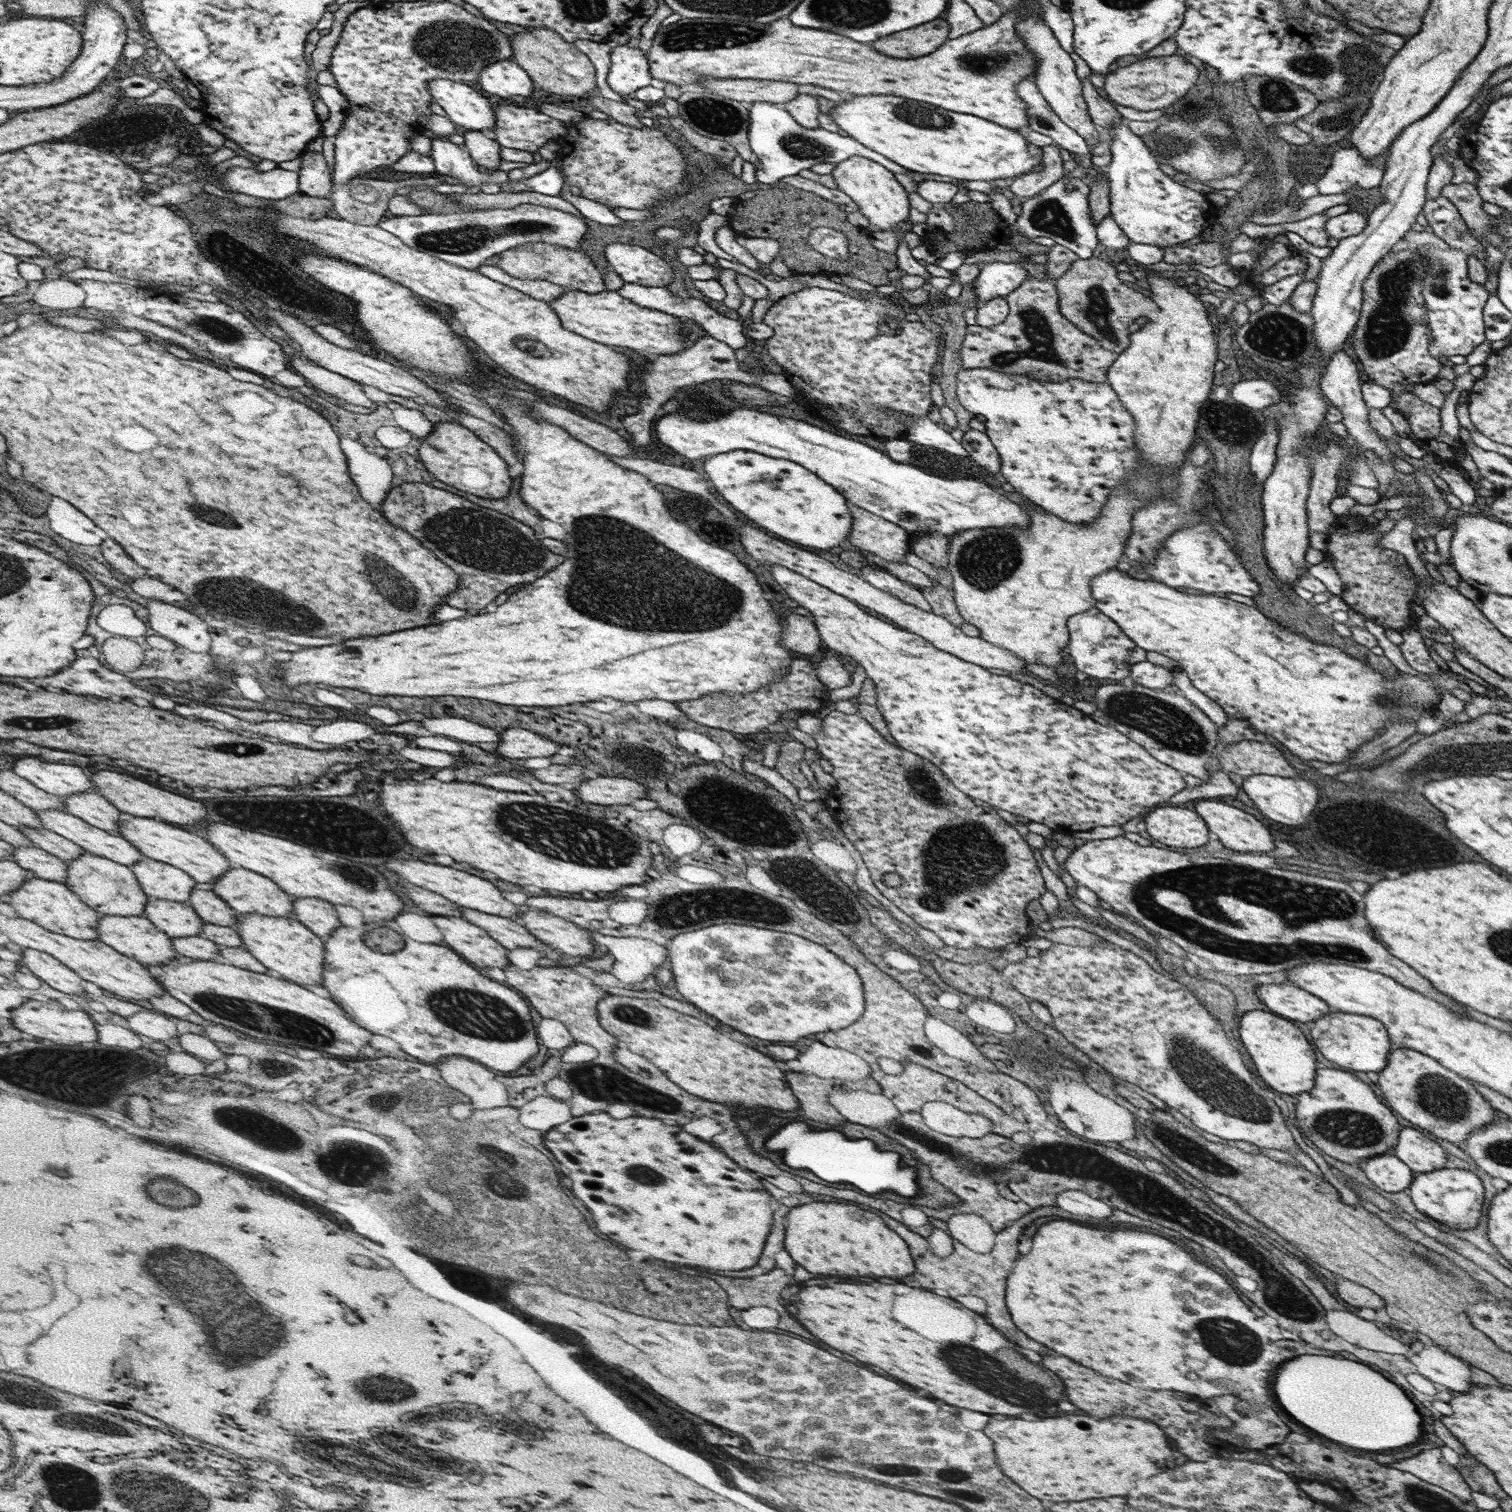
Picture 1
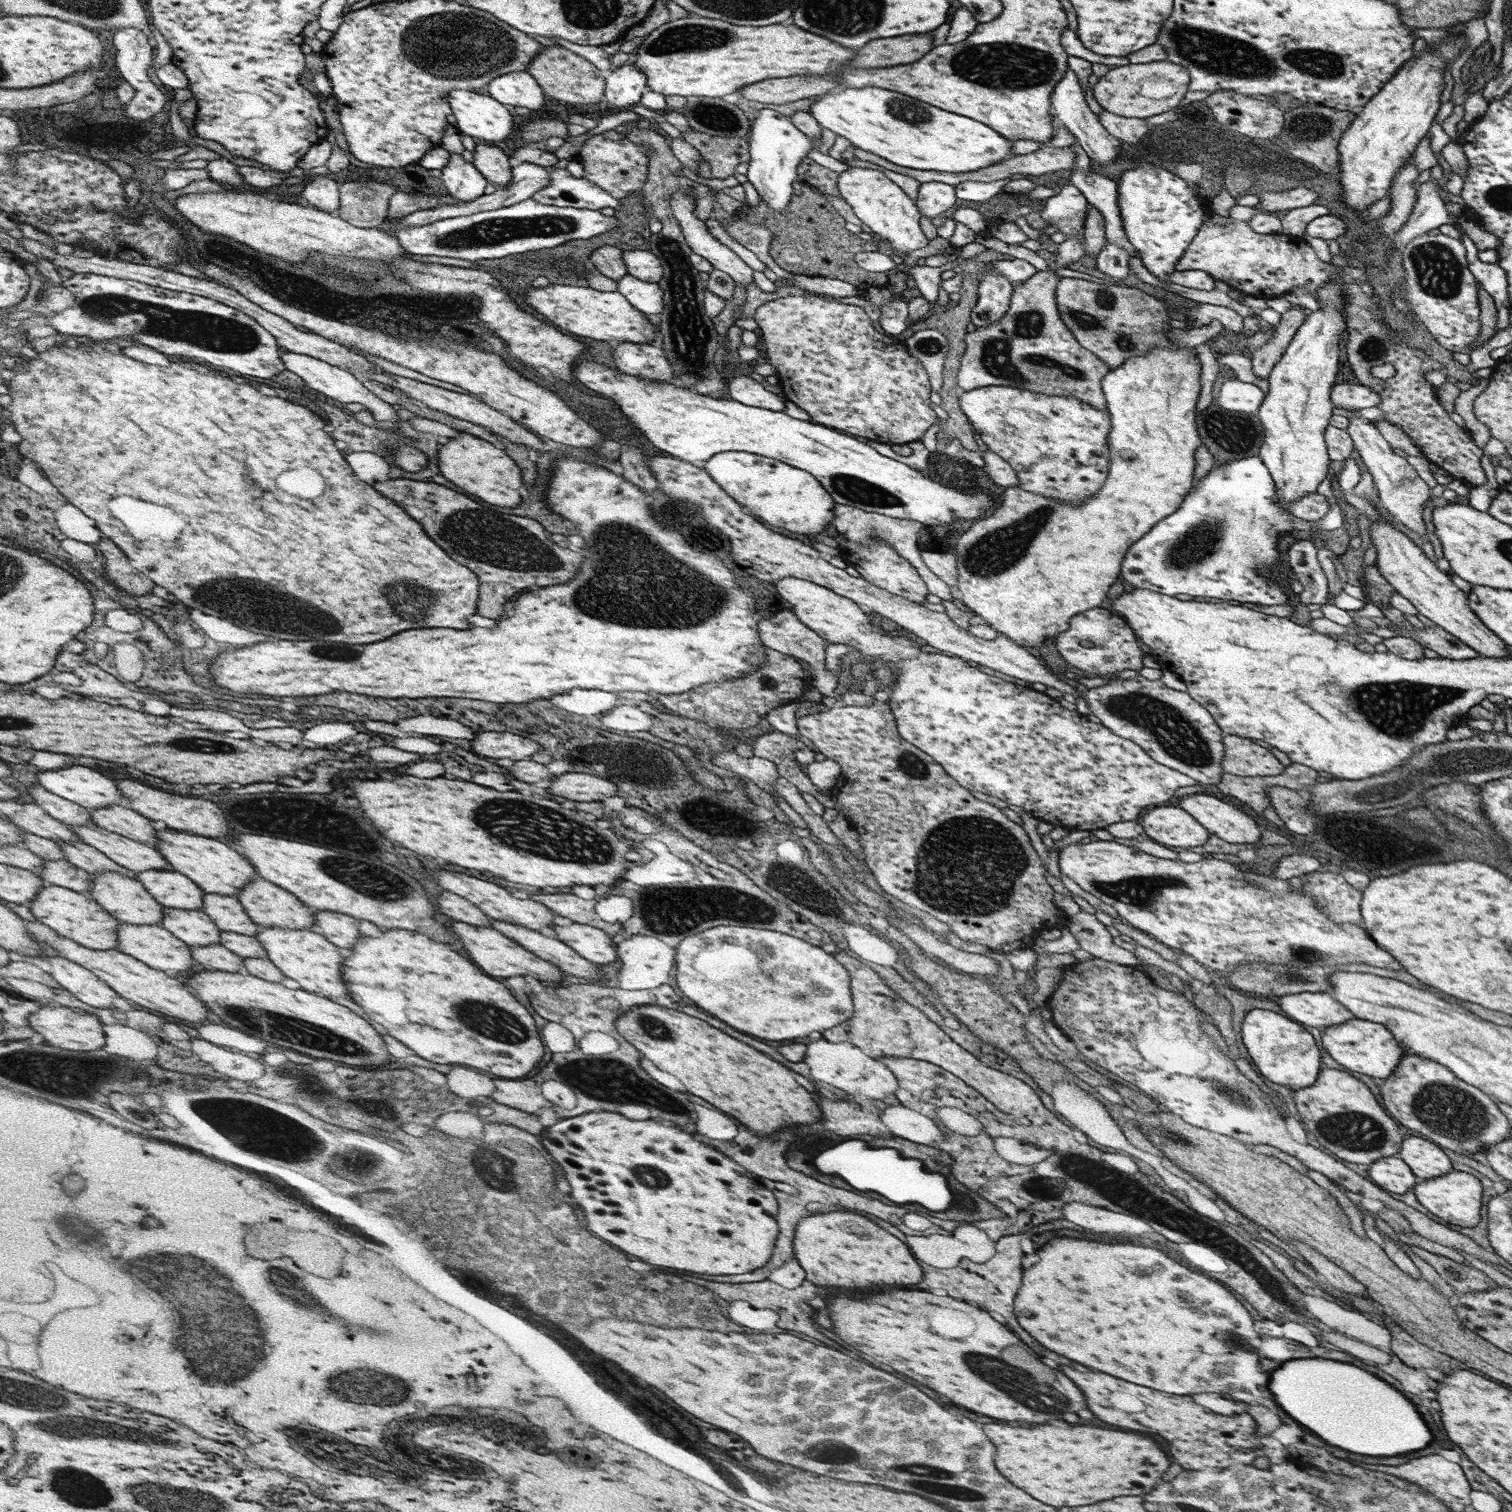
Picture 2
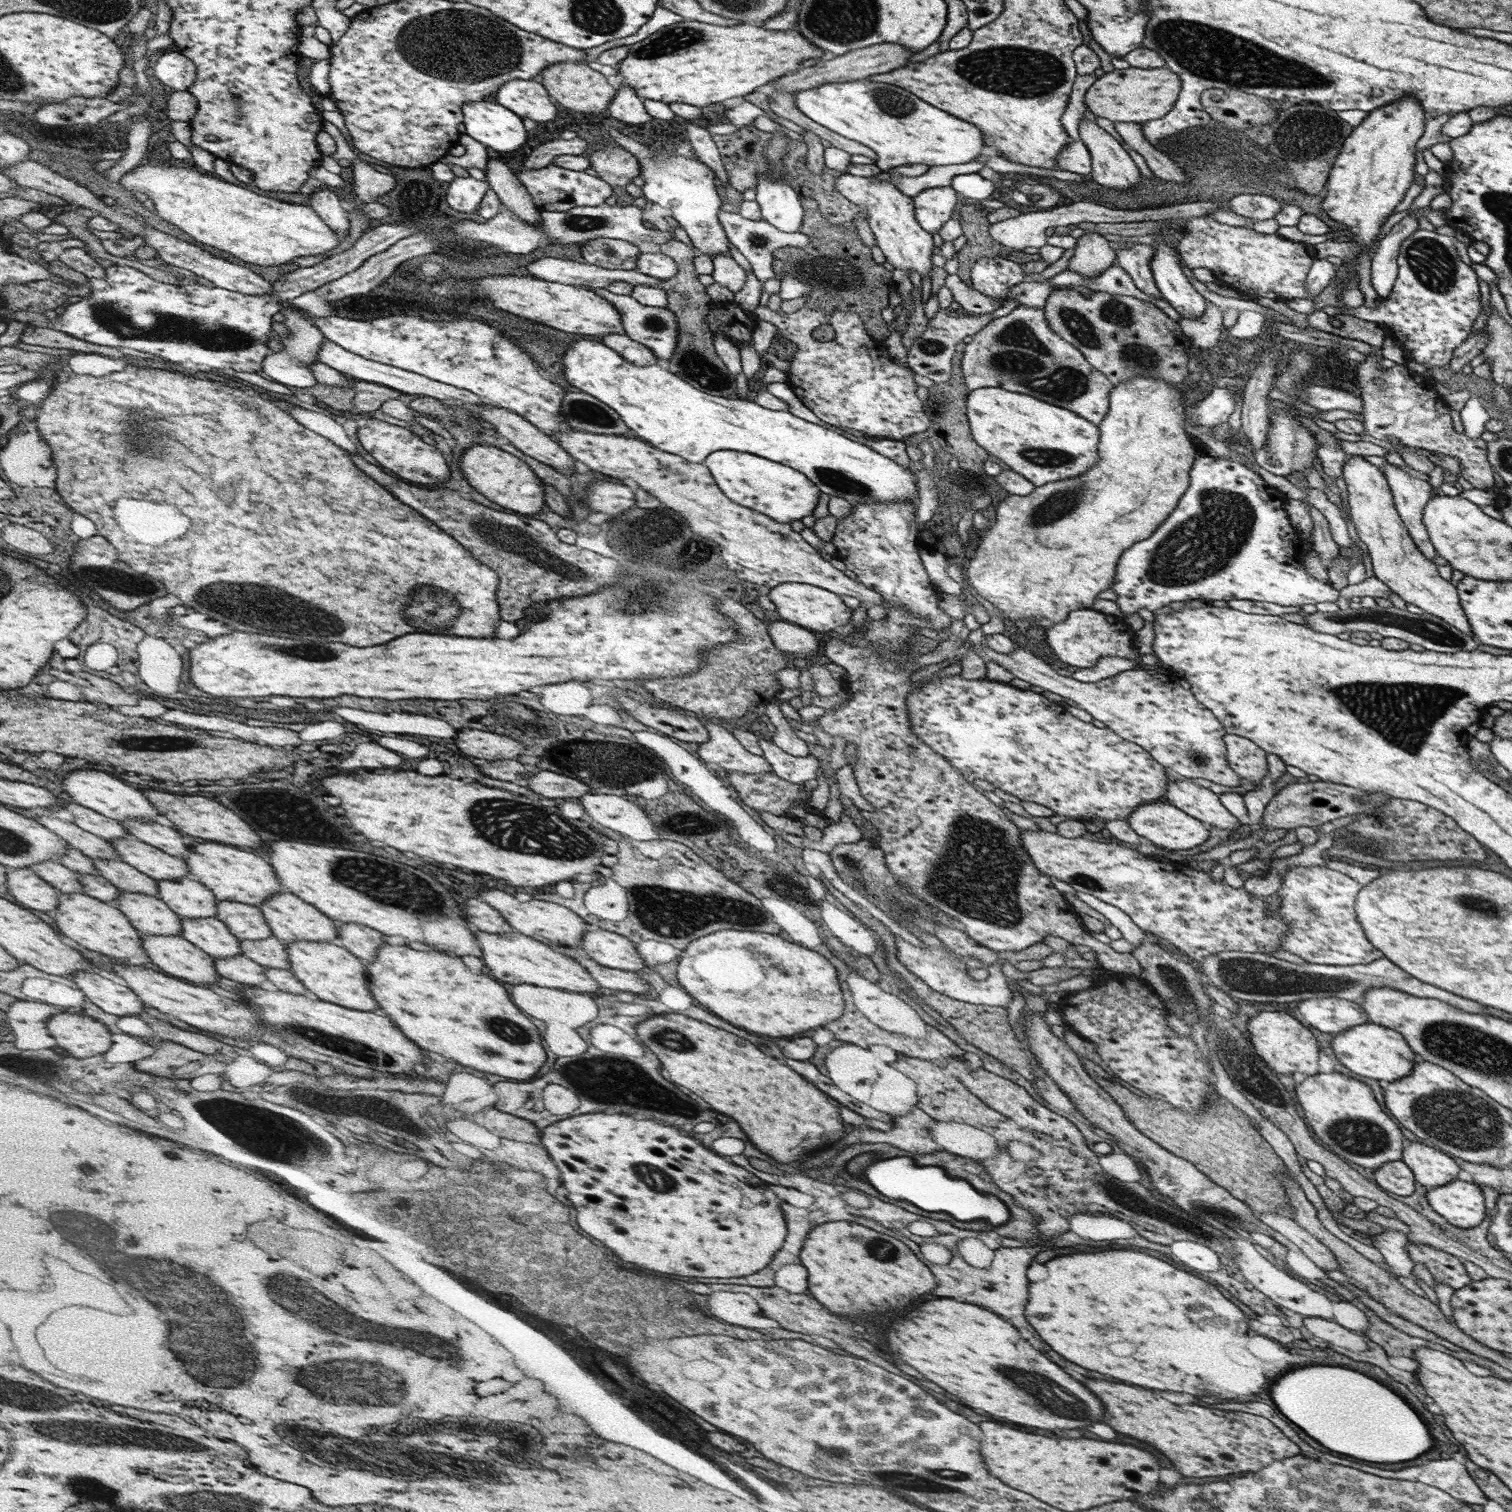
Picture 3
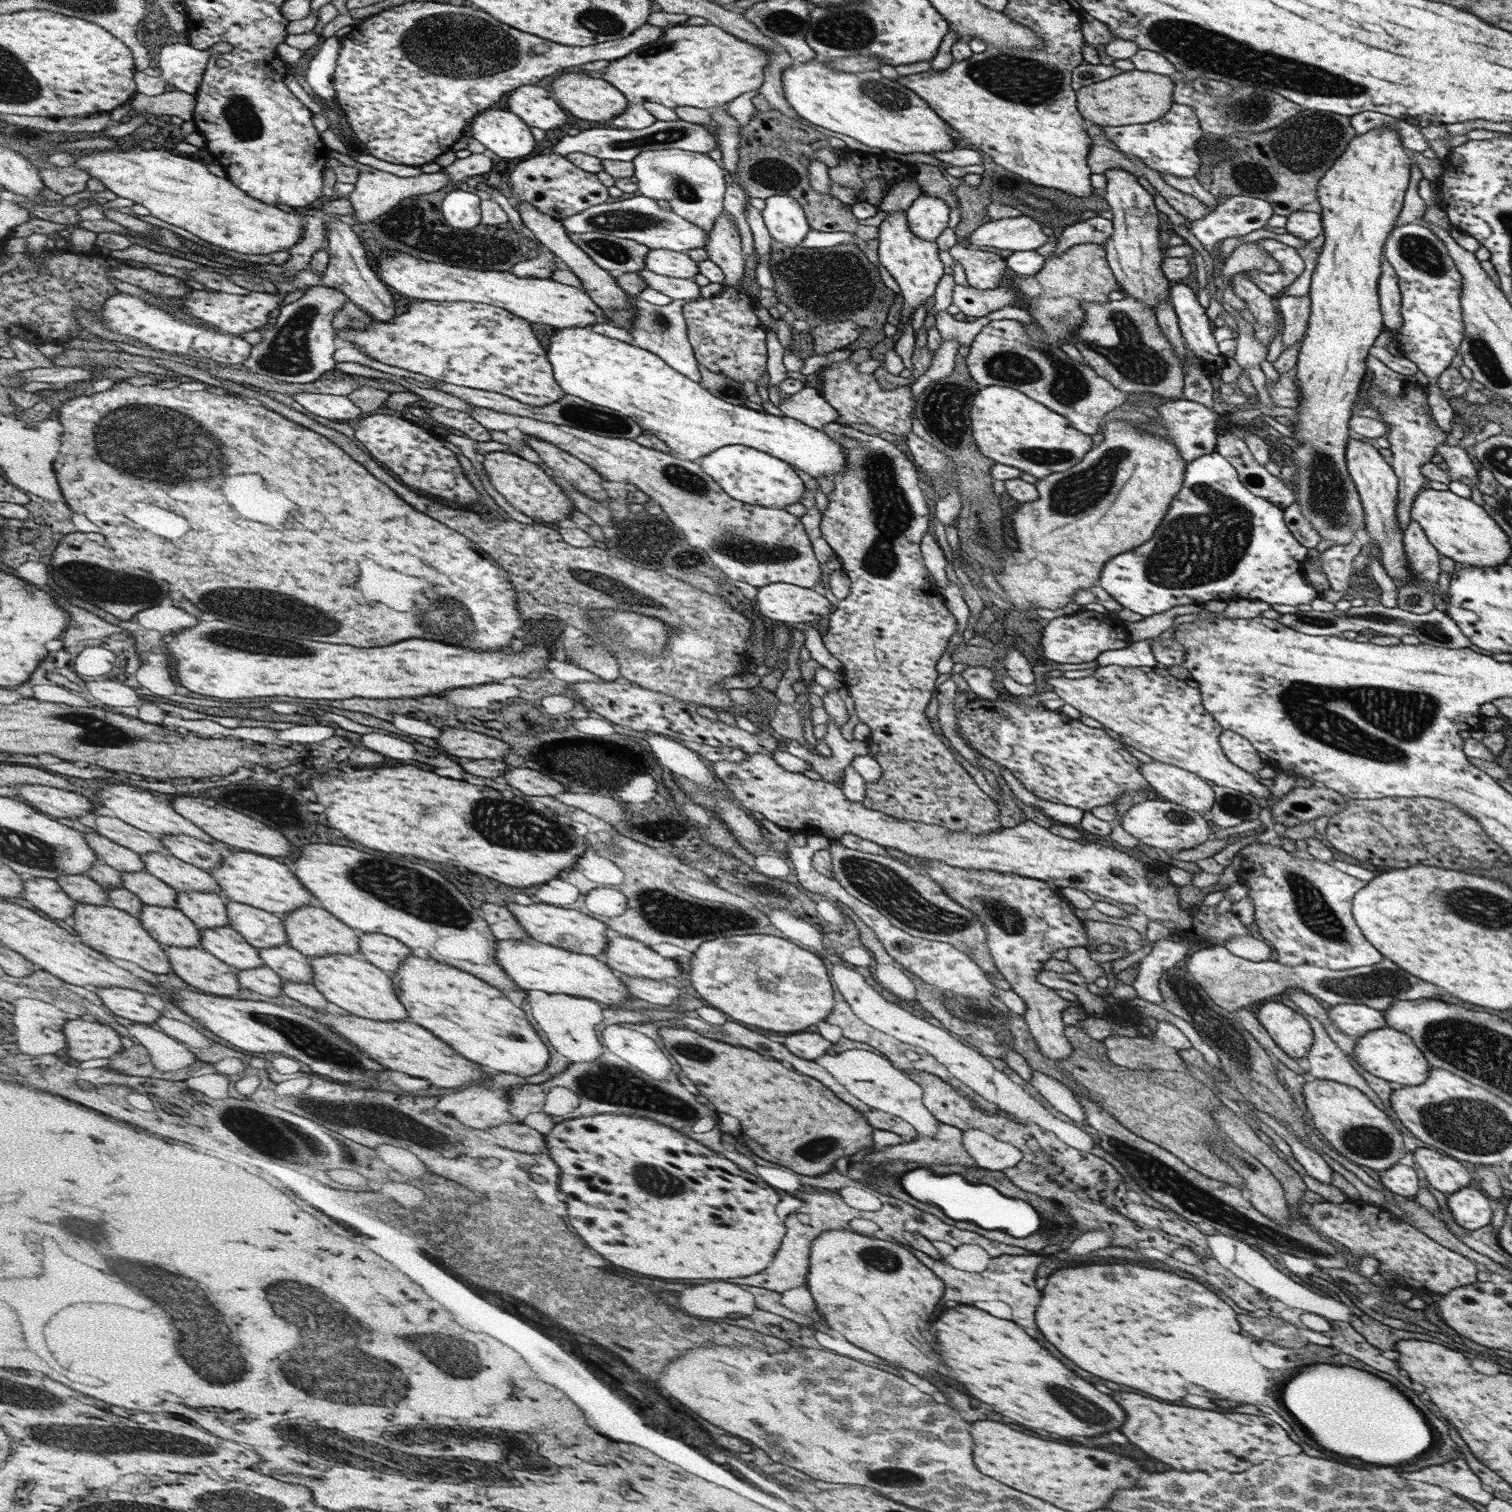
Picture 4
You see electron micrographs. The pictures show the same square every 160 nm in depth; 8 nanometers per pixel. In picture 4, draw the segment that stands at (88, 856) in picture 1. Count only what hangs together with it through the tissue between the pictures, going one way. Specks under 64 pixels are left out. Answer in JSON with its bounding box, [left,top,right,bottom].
[141,904,202,948]

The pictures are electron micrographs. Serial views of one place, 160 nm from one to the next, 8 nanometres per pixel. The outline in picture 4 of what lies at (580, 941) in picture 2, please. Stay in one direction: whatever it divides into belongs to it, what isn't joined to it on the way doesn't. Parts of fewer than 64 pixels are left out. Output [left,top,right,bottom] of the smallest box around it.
[602,936,682,981]

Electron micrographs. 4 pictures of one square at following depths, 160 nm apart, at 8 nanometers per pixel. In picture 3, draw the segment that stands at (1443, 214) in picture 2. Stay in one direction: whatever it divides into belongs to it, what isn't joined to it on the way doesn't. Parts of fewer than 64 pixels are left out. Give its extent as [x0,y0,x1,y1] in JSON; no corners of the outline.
[1370,215,1420,299]

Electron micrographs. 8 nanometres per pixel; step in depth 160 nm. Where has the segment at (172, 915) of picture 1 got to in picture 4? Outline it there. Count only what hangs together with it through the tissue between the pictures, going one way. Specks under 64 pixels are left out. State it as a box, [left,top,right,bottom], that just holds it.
[200,926,267,970]

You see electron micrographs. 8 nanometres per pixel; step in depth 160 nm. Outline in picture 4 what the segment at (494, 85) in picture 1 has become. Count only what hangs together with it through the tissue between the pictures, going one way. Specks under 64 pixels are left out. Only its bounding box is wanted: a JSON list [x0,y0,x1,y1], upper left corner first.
[507,86,566,131]

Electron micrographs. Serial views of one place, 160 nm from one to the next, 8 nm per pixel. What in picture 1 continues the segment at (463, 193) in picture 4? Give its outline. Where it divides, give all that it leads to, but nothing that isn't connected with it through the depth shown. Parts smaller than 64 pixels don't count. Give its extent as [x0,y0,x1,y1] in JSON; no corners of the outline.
[431,139,508,192]

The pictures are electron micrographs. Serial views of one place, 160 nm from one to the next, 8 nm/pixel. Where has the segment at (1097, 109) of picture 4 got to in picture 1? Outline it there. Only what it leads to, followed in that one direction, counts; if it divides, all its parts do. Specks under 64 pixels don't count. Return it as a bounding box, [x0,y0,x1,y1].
[1104,54,1198,111]

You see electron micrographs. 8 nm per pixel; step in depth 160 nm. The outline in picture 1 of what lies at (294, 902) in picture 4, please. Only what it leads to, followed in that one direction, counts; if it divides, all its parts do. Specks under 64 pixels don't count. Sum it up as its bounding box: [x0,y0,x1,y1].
[120,813,234,888]

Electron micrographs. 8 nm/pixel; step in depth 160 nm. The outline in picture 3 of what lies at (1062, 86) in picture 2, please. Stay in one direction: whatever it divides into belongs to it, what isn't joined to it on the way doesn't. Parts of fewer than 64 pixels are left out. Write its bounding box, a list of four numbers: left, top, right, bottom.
[1080,120,1141,188]

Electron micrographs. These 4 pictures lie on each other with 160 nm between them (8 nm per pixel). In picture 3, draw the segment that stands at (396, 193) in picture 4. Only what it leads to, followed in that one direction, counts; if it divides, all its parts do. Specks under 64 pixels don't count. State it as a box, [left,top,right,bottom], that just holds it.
[350,159,396,203]

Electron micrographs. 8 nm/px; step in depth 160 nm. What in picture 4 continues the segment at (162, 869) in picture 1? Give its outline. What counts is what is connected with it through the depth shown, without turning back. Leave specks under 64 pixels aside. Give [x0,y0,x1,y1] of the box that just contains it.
[176,891,230,929]

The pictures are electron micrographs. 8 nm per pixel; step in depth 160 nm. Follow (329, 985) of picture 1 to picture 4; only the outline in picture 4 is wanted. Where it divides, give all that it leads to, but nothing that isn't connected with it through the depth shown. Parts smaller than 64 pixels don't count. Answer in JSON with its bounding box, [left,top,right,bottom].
[391,955,550,1076]

